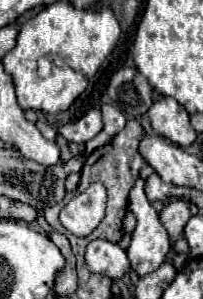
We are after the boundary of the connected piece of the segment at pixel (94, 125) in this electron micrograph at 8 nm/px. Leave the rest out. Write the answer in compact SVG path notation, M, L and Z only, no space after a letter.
M91 109L87 111L81 119L77 119L75 123L55 123L53 125L67 141L73 141L73 143L87 143L89 139L93 139L101 127L103 127L103 121L101 121L101 113L99 109Z

